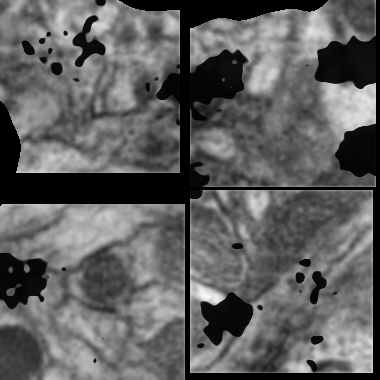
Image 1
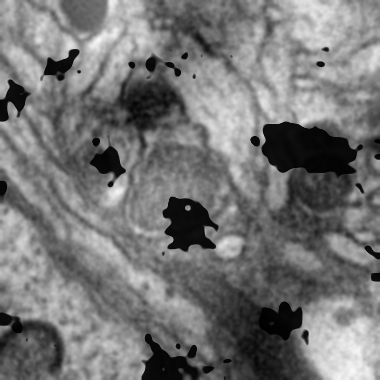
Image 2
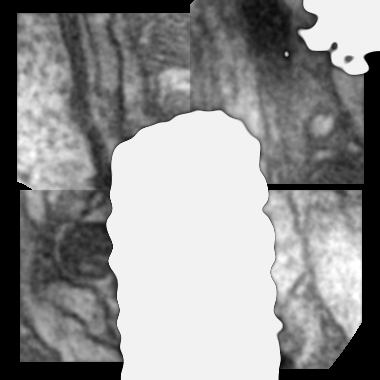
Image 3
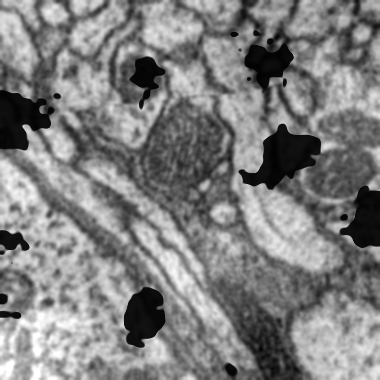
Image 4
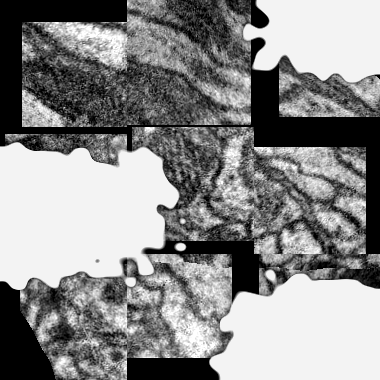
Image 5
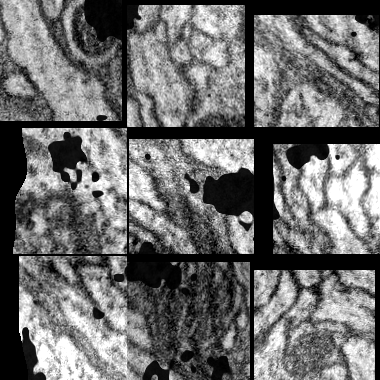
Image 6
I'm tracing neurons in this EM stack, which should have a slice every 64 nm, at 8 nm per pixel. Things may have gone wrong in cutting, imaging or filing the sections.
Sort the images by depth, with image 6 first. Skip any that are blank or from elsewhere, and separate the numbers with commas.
6, 4, 3, 2, 1, 5

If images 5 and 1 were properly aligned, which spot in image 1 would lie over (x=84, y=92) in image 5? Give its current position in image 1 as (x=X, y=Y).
(x=353, y=181)

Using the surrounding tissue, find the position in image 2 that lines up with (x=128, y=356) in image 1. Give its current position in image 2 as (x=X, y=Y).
(x=85, y=123)

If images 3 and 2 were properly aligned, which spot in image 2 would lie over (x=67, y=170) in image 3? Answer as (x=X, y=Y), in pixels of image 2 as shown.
(x=8, y=233)

